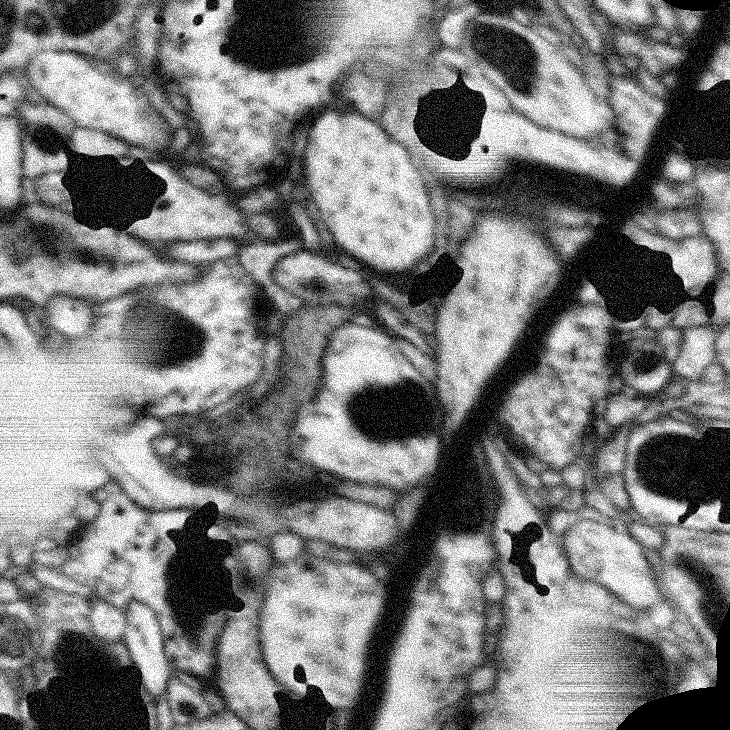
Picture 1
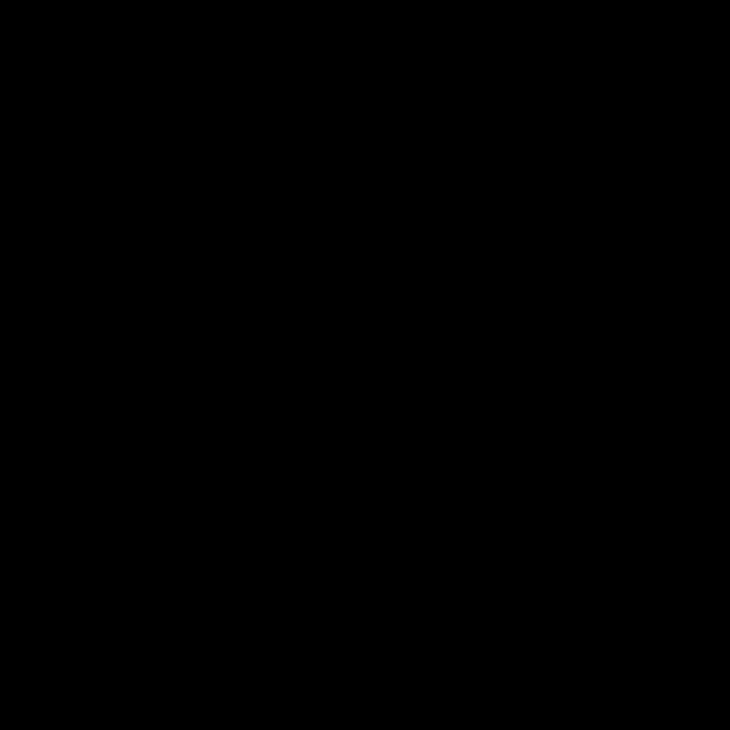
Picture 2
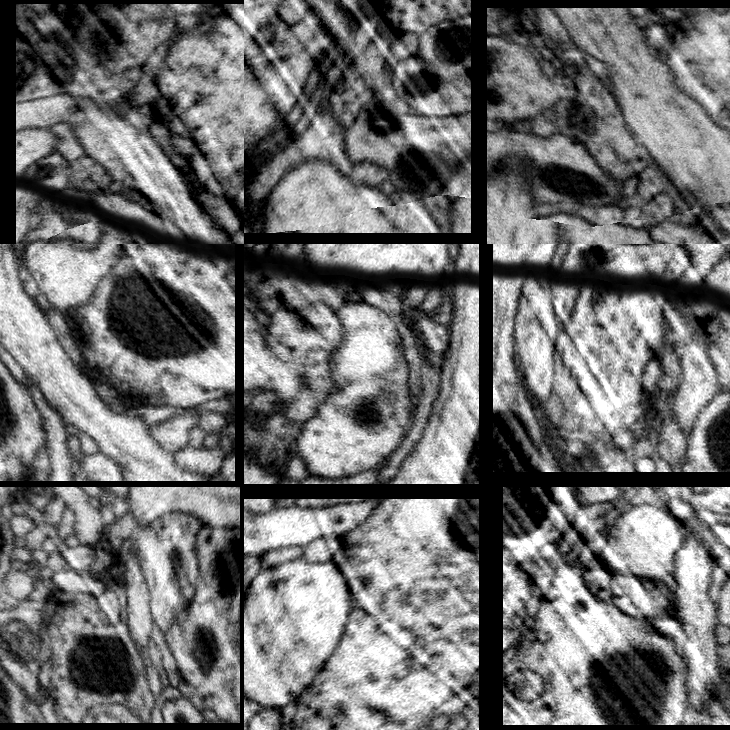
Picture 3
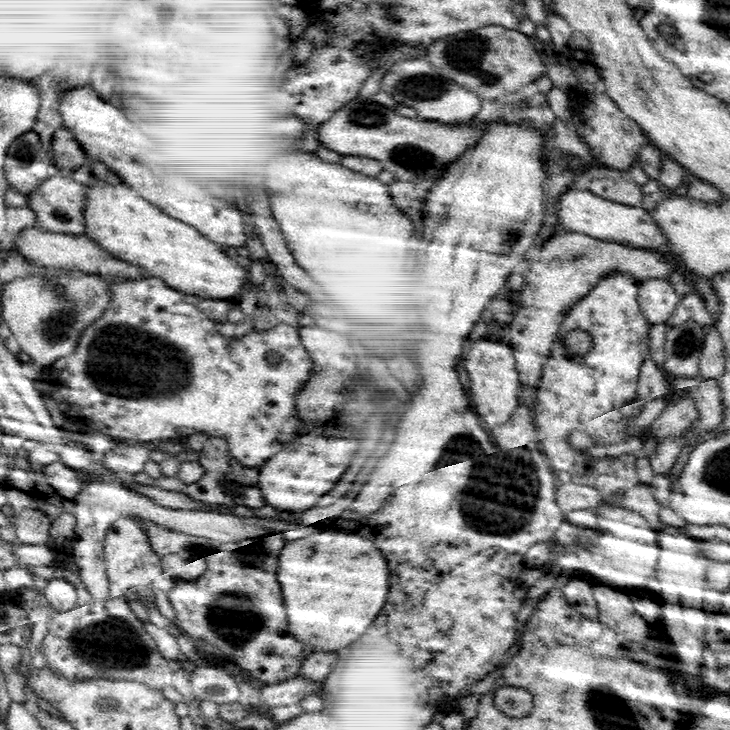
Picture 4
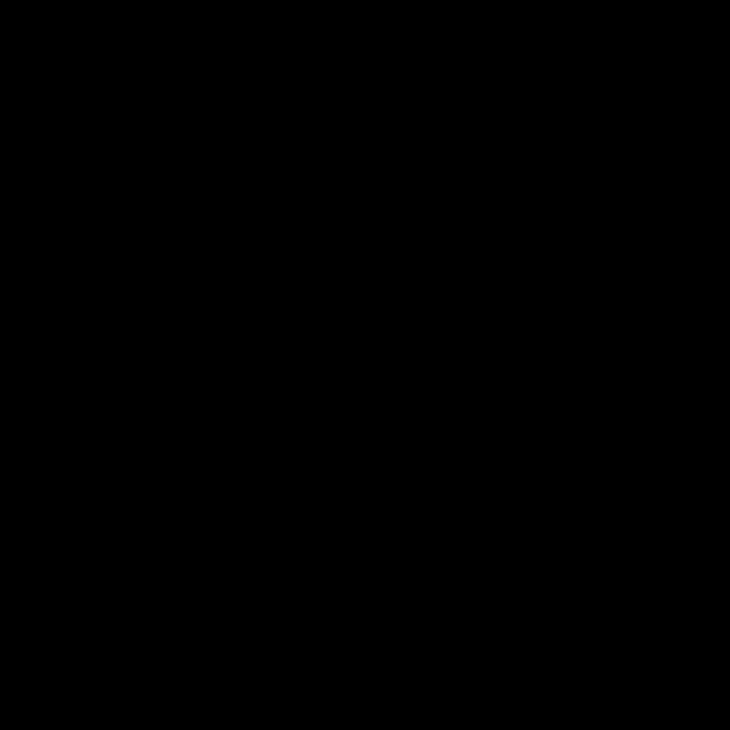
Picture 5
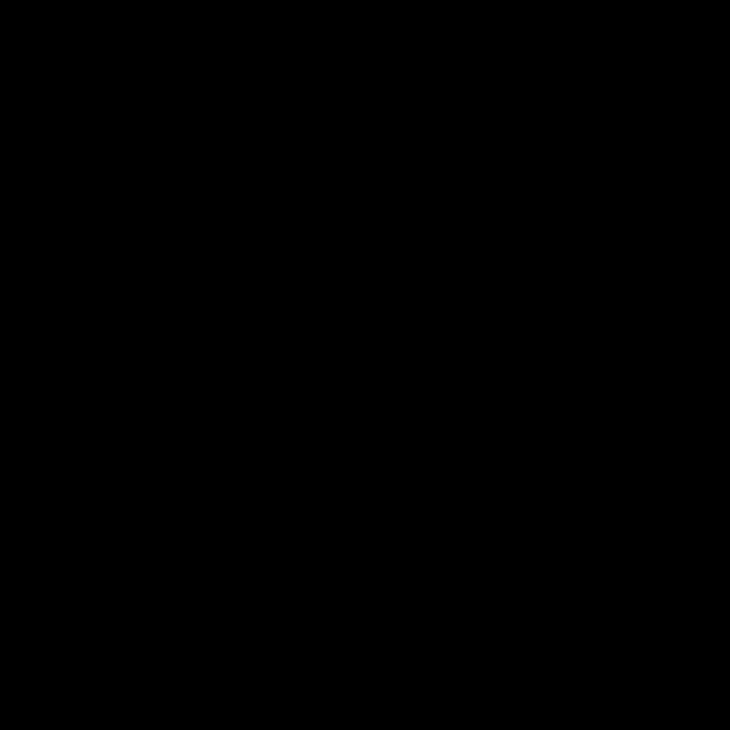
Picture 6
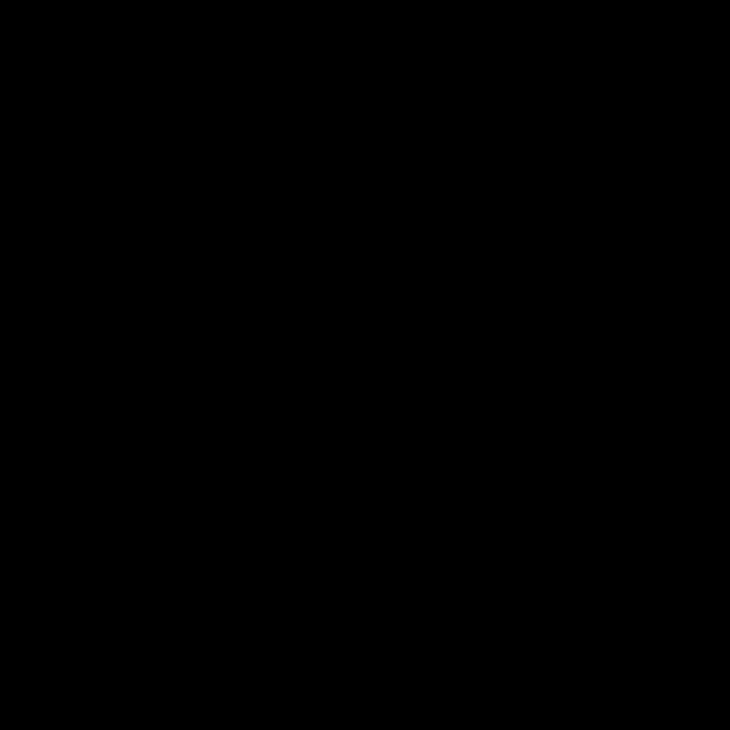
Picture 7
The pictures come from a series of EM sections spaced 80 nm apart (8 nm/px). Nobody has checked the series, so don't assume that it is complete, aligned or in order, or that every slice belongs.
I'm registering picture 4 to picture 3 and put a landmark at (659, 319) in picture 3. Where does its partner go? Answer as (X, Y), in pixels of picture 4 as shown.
(638, 381)

